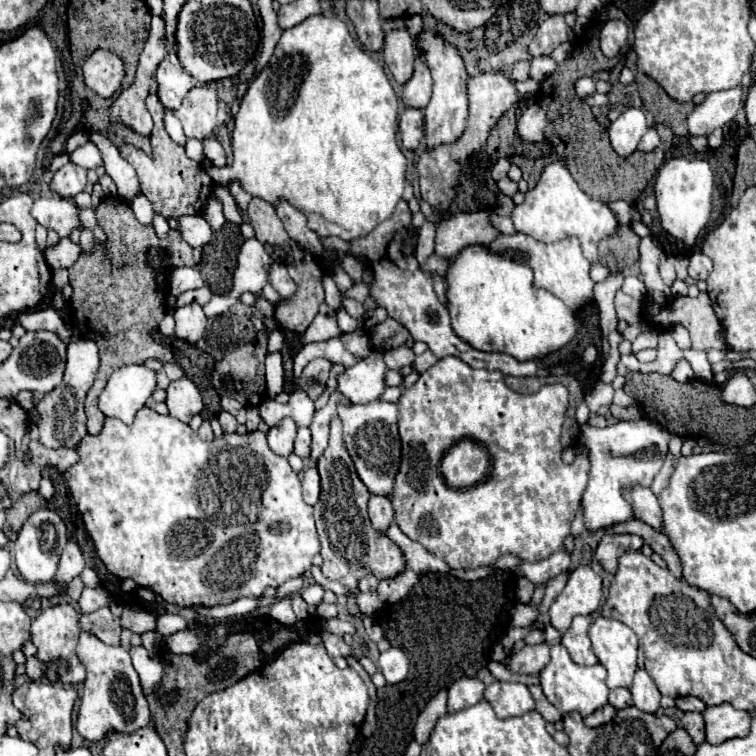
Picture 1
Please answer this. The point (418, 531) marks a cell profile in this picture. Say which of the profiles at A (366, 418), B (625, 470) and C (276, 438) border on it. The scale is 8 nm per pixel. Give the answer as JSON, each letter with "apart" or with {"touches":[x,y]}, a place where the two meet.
{"A":{"touches":[401,450]},"B":{"touches":[588,473]},"C":"apart"}

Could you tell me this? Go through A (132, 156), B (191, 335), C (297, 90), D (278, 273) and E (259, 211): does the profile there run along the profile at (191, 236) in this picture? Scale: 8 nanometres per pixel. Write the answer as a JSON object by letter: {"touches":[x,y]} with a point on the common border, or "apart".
{"A":{"touches":[186,214]},"B":"apart","C":"apart","D":"apart","E":"apart"}

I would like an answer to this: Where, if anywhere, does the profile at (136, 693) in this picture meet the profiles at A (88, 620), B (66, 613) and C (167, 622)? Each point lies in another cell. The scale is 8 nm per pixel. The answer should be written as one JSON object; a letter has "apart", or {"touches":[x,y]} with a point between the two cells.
{"A":{"touches":[99,639]},"B":{"touches":[79,658]},"C":"apart"}

